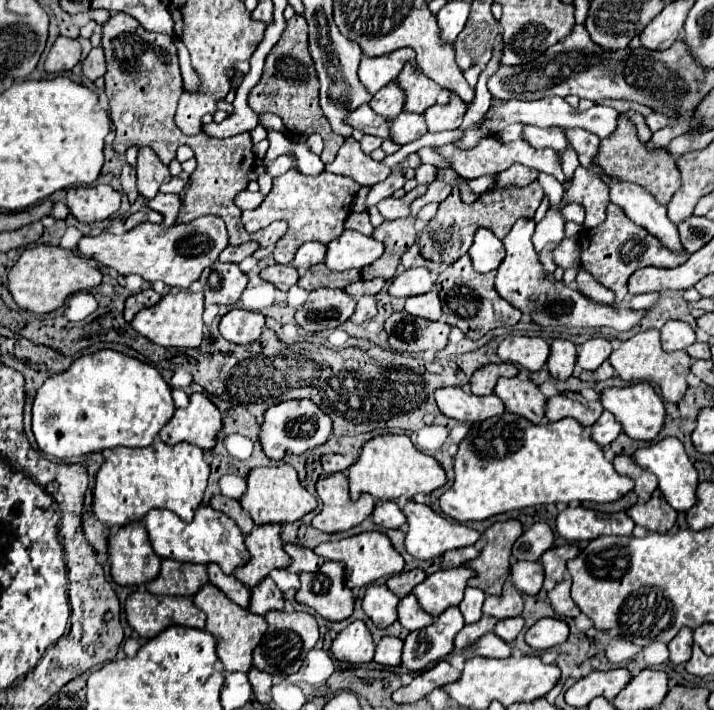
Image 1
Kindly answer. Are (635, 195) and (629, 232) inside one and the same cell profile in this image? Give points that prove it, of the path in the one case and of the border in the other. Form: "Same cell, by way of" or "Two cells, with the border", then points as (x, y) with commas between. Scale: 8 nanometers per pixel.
Two cells, with the border (611, 202), (622, 208), (624, 213), (636, 225), (643, 227), (648, 233), (657, 237), (658, 241), (661, 241), (662, 245), (666, 246), (666, 248)

